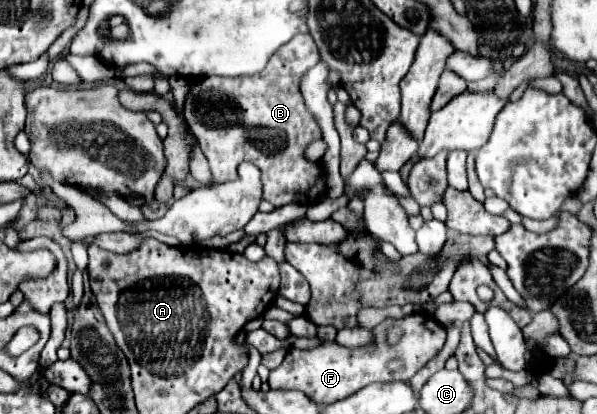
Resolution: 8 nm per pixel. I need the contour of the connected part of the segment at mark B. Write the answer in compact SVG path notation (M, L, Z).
M310 33L296 35L292 41L282 45L270 57L268 65L256 75L240 75L240 77L210 75L190 87L184 101L184 119L210 163L214 183L234 181L238 177L236 165L248 159L262 171L262 197L270 201L274 207L282 207L286 203L298 203L298 201L302 205L310 205L310 203L314 205L326 197L328 187L326 187L324 167L320 163L306 159L306 147L314 139L320 139L320 131L318 131L318 125L314 125L312 115L308 113L300 93L300 81L304 73L310 67L314 67L318 61L320 61L320 55L312 35Z

